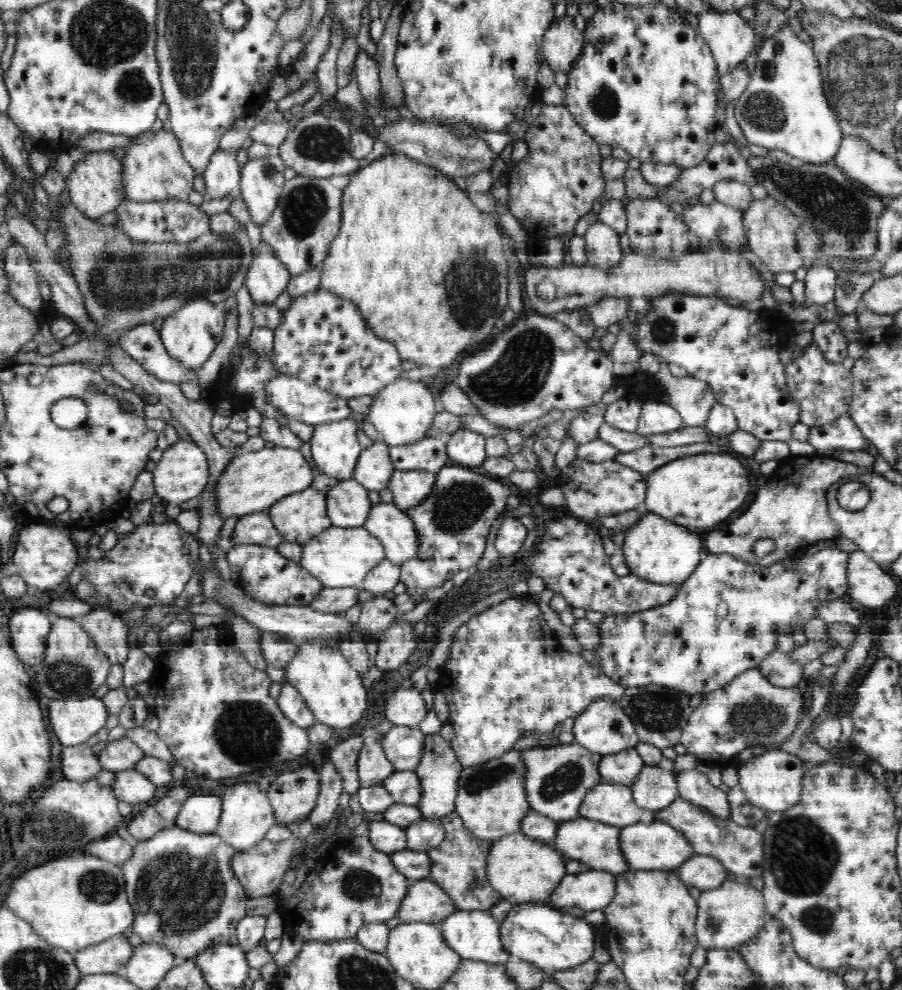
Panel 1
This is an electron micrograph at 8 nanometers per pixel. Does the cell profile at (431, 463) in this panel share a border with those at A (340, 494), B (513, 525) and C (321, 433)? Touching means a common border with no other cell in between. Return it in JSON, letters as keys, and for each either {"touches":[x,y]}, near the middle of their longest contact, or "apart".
{"A":"apart","B":"apart","C":"apart"}

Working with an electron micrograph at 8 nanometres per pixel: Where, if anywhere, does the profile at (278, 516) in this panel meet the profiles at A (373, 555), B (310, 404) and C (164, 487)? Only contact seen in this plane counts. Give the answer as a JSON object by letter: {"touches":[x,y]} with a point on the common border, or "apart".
{"A":{"touches":[317,536]},"B":"apart","C":"apart"}

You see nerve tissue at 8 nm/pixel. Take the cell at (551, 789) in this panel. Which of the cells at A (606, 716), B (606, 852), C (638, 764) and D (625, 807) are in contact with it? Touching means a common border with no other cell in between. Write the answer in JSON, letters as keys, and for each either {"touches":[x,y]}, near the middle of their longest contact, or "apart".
{"A":{"touches":[587,749]},"B":{"touches":[568,820]},"C":{"touches":[599,768]},"D":{"touches":[586,795]}}

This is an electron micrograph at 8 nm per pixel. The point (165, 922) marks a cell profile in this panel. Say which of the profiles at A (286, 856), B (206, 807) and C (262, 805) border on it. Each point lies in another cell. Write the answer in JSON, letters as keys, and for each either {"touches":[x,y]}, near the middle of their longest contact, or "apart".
{"A":{"touches":[236,876]},"B":{"touches":[192,831]},"C":{"touches":[224,841]}}

